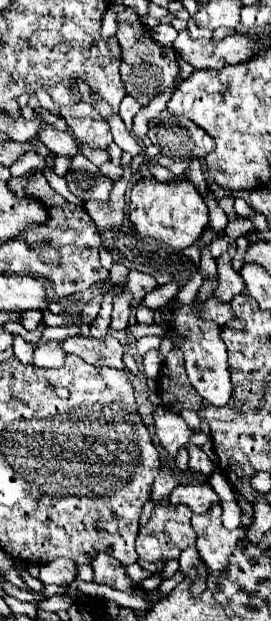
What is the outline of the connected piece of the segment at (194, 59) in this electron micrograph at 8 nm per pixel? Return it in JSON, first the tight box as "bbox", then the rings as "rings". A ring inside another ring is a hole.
{"bbox":[173,31,255,69],"rings":[[[179,31],[177,41],[173,43],[175,53],[179,53],[187,63],[195,69],[219,69],[231,63],[243,63],[251,59],[255,53],[255,43],[251,43],[251,35],[237,33],[233,37],[225,37],[217,43],[209,39],[191,39],[187,31]]]}

